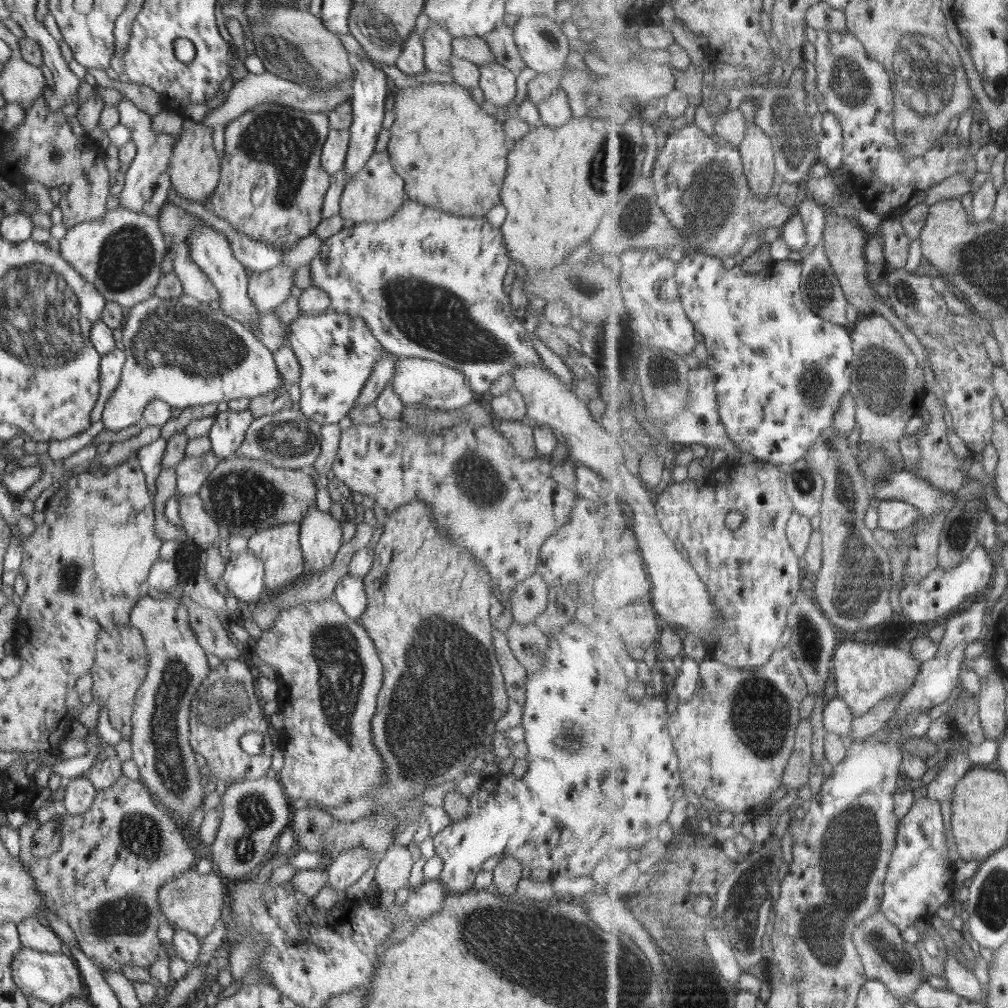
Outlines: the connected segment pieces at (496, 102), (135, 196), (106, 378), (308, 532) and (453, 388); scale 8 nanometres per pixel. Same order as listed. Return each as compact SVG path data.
M496 62L479 66L479 87L484 93L485 100L498 108L510 104L516 96L517 72Z
M124 98L118 104L119 125L128 131L128 139L132 139L137 146L137 153L125 174L125 185L116 200L117 206L140 212L158 220L159 212L172 188L168 174L168 167L174 141L179 134L155 132L152 129L152 117L140 111L132 101Z
M114 349L101 355L100 380L101 387L95 408L90 412L90 423L100 422L102 408L107 398L119 385L122 369L127 359L126 353L120 349Z
M314 503L311 508L306 508L306 515L300 521L299 545L305 560L307 574L321 574L331 567L336 558L338 549L343 544L342 530L344 518L338 519L332 516L330 512L324 513L317 508Z
M398 358L390 381L403 404L420 404L432 410L454 412L478 398L459 370L426 359Z

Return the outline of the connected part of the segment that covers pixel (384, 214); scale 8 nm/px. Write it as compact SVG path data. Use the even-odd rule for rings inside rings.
M374 153L370 160L351 178L341 194L339 215L354 223L383 221L390 218L407 199L404 179L397 173L389 153Z

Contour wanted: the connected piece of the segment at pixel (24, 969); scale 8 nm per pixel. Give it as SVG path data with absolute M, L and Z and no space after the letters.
M22 946L14 955L14 962L11 964L12 982L27 998L33 997L48 1002L50 1005L62 1005L80 994L87 994L75 960L62 952L42 953Z

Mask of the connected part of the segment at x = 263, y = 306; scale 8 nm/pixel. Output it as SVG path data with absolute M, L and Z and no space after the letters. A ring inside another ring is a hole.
M283 263L249 276L248 296L262 315L272 313L290 296L295 270Z

